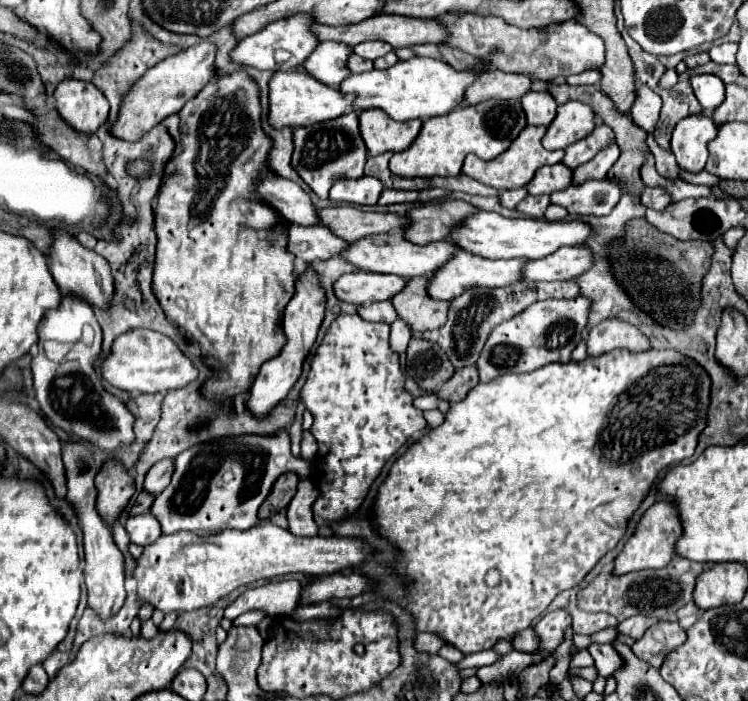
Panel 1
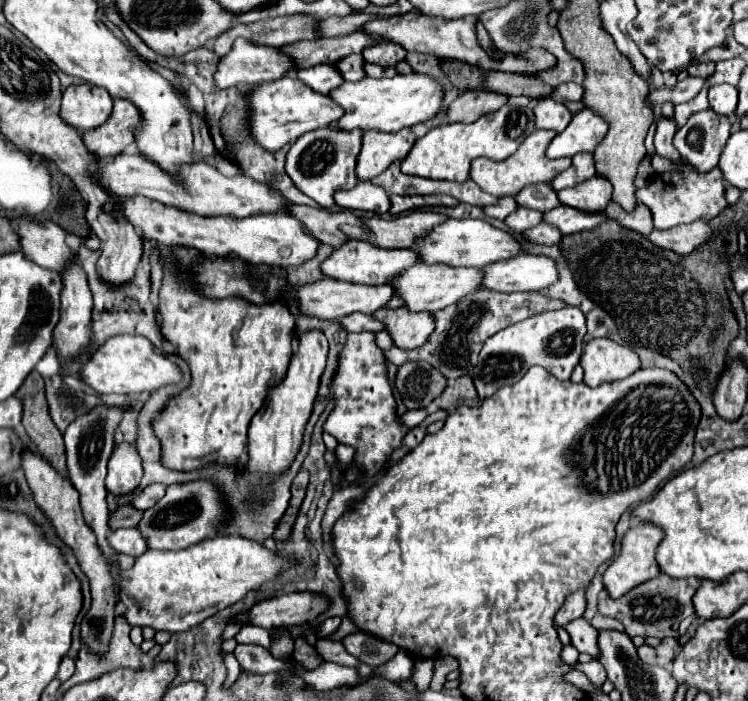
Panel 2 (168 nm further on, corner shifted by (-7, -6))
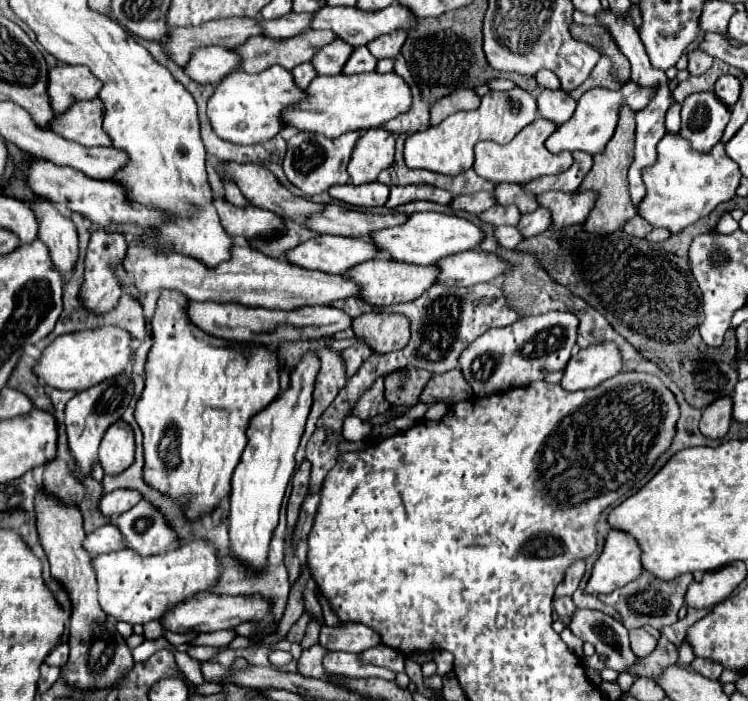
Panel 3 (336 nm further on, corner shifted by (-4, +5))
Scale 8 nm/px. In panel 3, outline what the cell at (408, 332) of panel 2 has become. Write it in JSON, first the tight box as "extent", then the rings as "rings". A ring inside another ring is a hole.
{"extent":[353,313,409,353],"rings":[[[363,313],[353,321],[353,331],[375,353],[403,349],[409,341],[409,321],[403,315]]]}

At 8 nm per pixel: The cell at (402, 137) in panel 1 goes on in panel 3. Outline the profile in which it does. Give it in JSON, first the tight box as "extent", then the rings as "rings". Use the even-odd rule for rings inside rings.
{"extent":[347,129,395,185],"rings":[[[369,129],[355,145],[351,161],[347,165],[353,185],[377,181],[379,173],[393,163],[395,135],[385,129]]]}

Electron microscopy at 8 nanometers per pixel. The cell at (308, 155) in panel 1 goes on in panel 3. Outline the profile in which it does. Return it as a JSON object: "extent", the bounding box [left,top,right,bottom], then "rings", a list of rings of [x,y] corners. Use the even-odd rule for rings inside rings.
{"extent":[283,131,359,195],"rings":[[[359,131],[343,133],[337,139],[329,139],[319,133],[297,133],[287,141],[287,155],[283,161],[283,171],[287,179],[299,187],[305,195],[317,195],[327,191],[331,185],[347,183],[347,163],[359,139]]]}

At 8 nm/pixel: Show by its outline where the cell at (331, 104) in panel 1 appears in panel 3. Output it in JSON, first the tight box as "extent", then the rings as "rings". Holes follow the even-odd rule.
{"extent":[207,65,305,145],"rings":[[[273,65],[261,73],[245,73],[235,71],[221,79],[215,87],[213,95],[207,101],[207,117],[217,137],[229,143],[253,145],[273,139],[281,129],[281,113],[289,105],[301,101],[305,97],[303,89],[297,89],[293,75],[279,65]]]}

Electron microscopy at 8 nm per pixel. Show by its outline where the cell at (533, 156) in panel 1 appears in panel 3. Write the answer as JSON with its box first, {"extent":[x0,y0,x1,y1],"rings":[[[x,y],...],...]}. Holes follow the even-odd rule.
{"extent":[475,119,573,183],"rings":[[[535,119],[529,127],[525,127],[523,131],[517,133],[517,137],[507,143],[507,145],[499,145],[499,143],[489,143],[489,141],[481,141],[475,145],[475,173],[479,173],[481,177],[485,177],[487,181],[497,183],[527,183],[531,179],[543,177],[543,175],[557,175],[561,171],[567,171],[573,163],[571,153],[549,153],[545,149],[545,139],[557,129],[557,125],[553,121],[547,119]]]}

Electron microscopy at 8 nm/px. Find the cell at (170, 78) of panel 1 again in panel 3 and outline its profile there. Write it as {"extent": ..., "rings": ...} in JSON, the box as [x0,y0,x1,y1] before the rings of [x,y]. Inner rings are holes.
{"extent":[49,99,111,147],"rings":[[[91,99],[77,101],[65,113],[55,115],[49,129],[85,147],[109,147],[111,139],[103,131],[101,123],[103,123],[101,99]]]}

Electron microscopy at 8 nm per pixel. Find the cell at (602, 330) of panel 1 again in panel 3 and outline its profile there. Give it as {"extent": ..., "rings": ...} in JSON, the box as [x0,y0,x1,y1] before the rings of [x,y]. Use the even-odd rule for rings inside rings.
{"extent":[561,343,623,391],"rings":[[[601,343],[601,345],[589,345],[587,349],[577,351],[561,379],[561,387],[565,391],[585,391],[601,385],[609,377],[615,377],[623,367],[619,349],[613,343]]]}

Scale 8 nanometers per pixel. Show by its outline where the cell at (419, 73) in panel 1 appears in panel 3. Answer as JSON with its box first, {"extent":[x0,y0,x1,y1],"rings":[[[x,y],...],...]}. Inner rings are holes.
{"extent":[283,73,411,139],"rings":[[[359,73],[359,75],[337,75],[337,77],[315,77],[305,89],[309,97],[291,105],[283,113],[285,127],[295,127],[297,131],[321,133],[335,139],[347,131],[373,129],[411,107],[411,89],[395,73]]]}

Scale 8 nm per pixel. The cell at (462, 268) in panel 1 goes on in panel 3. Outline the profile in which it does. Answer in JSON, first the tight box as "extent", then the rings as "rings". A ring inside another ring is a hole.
{"extent":[343,259,437,305],"rings":[[[371,259],[355,265],[351,271],[347,271],[343,277],[351,279],[355,285],[359,285],[359,297],[369,305],[395,305],[395,303],[407,303],[417,299],[423,291],[427,291],[435,279],[437,279],[437,267],[421,267],[421,265],[403,265],[389,259]]]}

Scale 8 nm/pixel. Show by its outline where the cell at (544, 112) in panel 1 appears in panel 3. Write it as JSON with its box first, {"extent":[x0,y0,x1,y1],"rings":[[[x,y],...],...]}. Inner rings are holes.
{"extent":[537,89,575,125],"rings":[[[543,89],[537,95],[537,105],[539,105],[541,117],[553,121],[555,125],[563,125],[565,121],[569,121],[569,117],[575,111],[575,99],[561,89],[559,91]]]}

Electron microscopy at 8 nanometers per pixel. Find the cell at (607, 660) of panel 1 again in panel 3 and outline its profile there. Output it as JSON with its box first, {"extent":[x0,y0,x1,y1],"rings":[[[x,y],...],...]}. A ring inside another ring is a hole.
{"extent":[553,597,577,623],"rings":[[[555,597],[555,599],[553,599],[553,609],[559,613],[561,621],[563,621],[563,623],[567,623],[567,621],[569,621],[569,617],[573,615],[573,611],[575,611],[577,607],[573,605],[571,597]]]}

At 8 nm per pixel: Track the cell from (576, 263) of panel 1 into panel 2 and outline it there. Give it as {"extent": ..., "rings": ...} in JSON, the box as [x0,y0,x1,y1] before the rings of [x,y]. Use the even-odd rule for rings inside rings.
{"extent":[482,254,558,292],"rings":[[[524,254],[482,268],[484,288],[498,292],[544,290],[558,280],[556,262],[548,256]]]}

